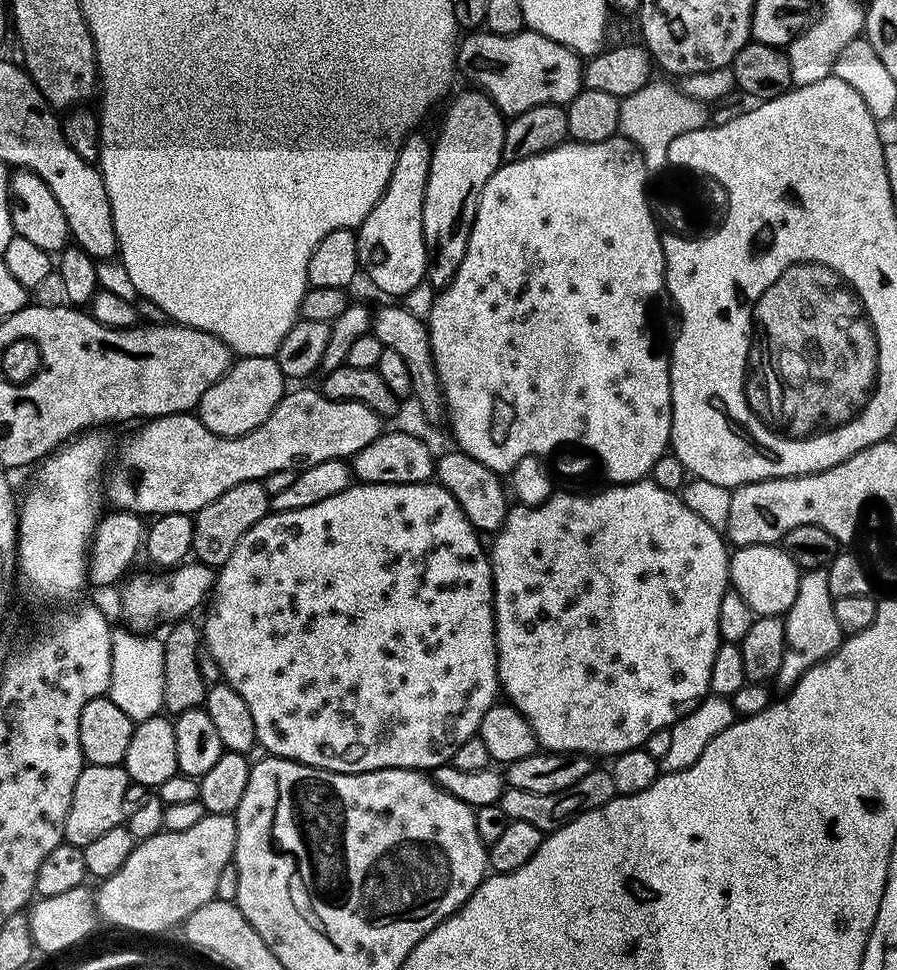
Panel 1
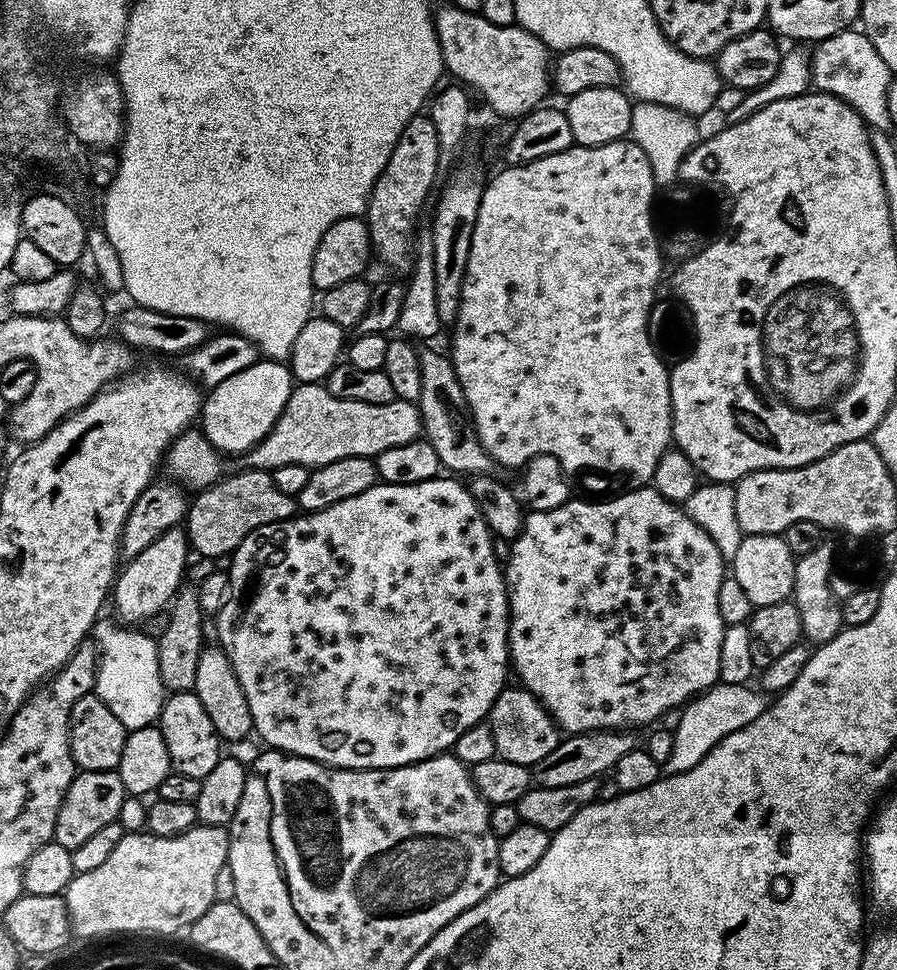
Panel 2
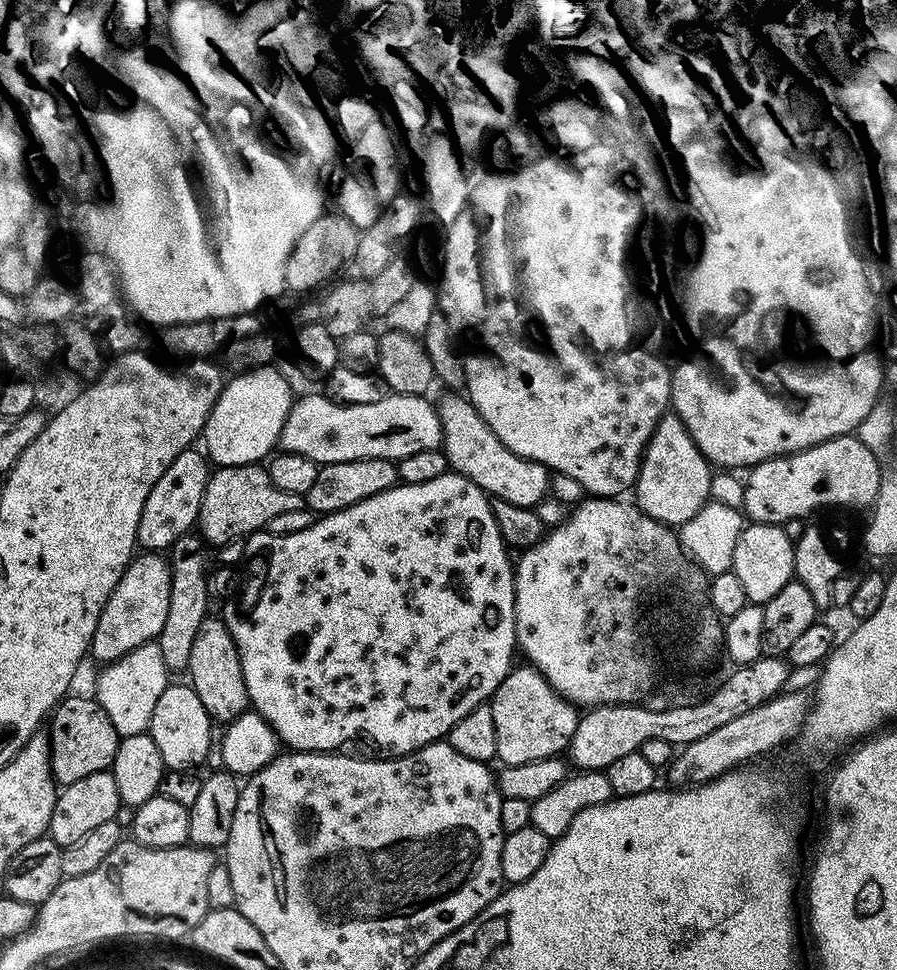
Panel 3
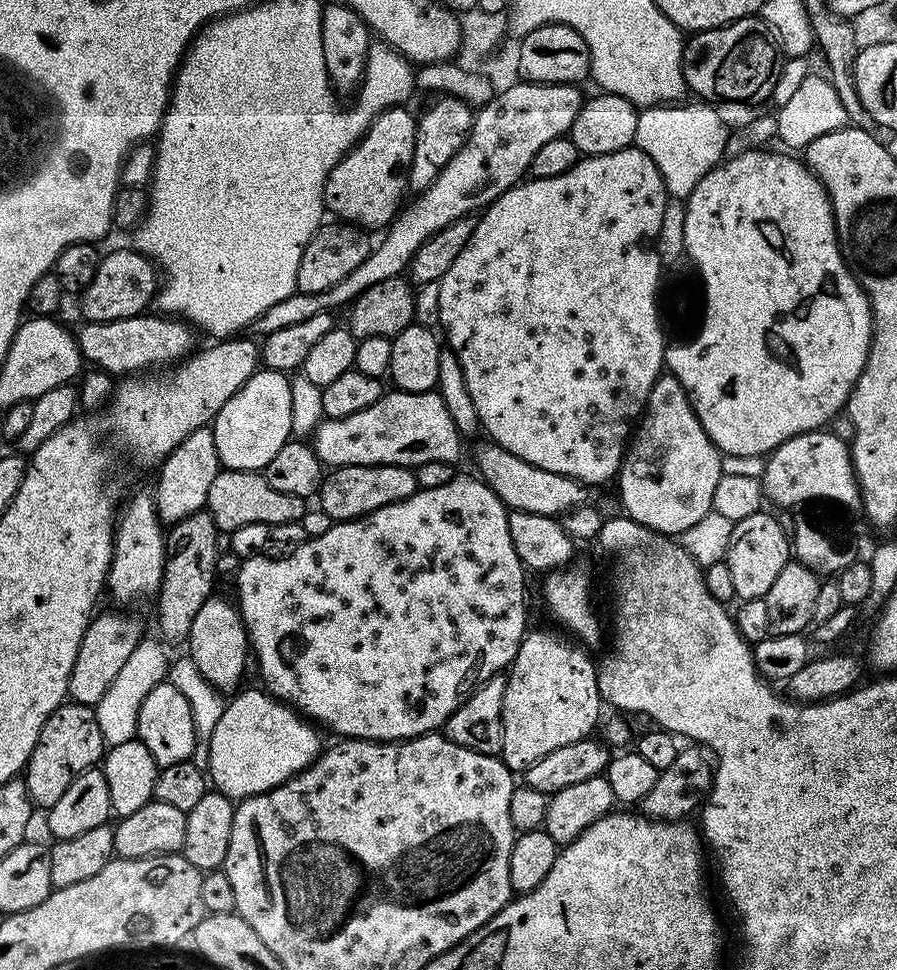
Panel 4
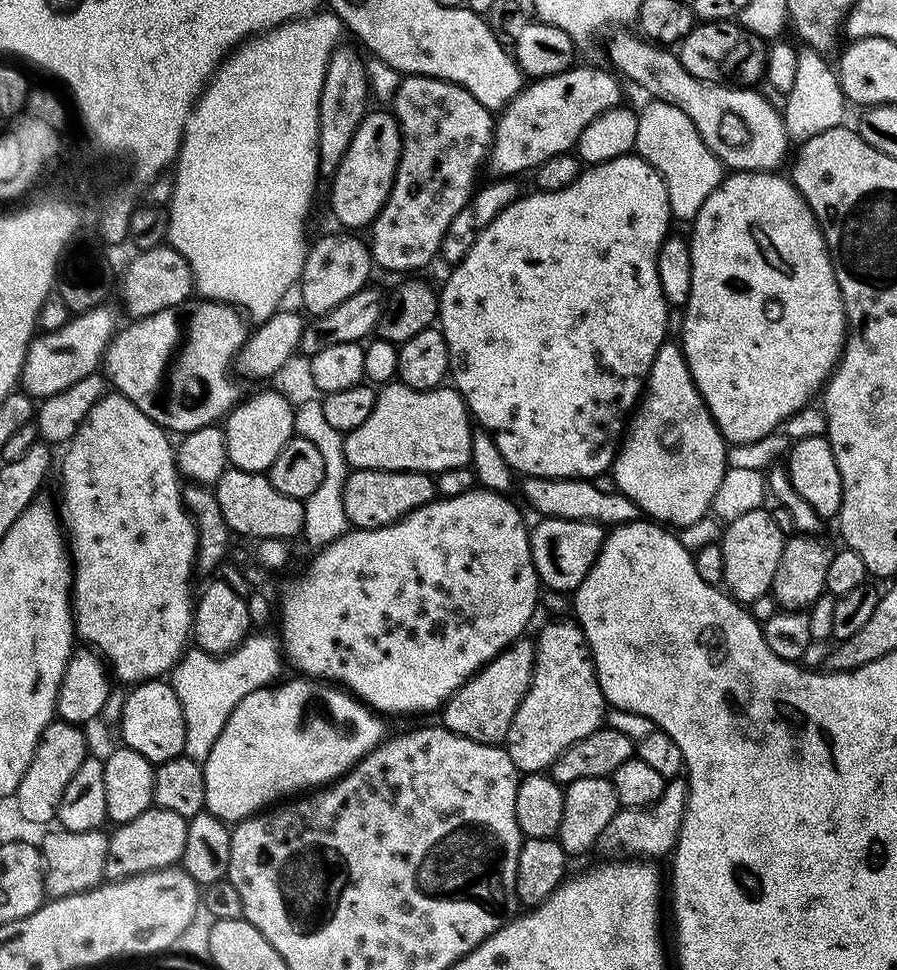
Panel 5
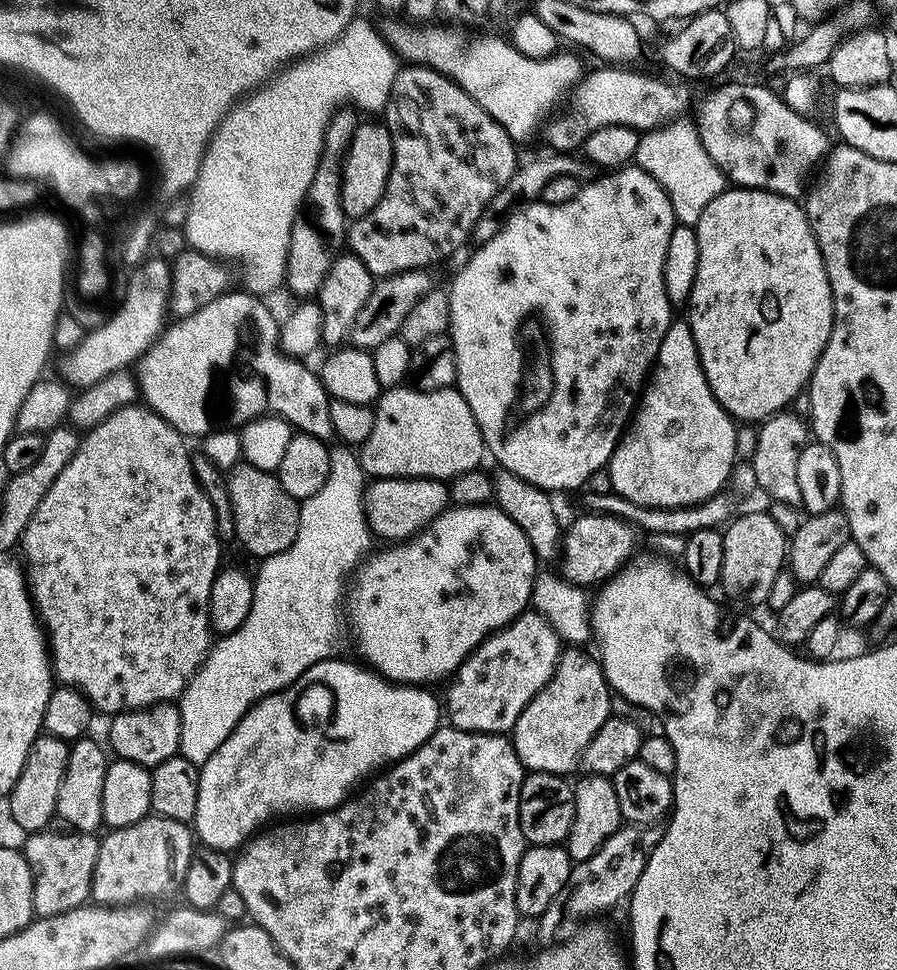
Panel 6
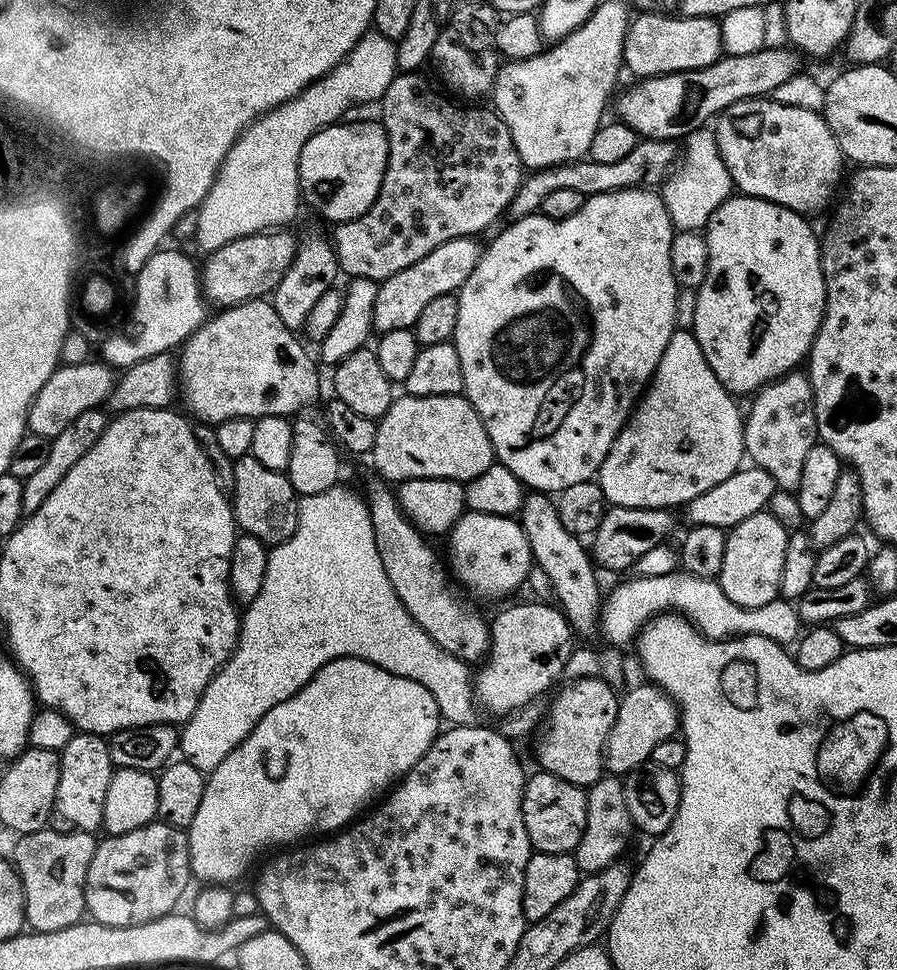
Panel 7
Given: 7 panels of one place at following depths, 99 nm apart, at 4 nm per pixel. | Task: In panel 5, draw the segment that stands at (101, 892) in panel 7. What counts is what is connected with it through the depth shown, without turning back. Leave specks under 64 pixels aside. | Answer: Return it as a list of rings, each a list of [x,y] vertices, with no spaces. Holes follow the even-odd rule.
[[[153,806],[138,814],[138,818],[130,818],[130,822],[115,825],[114,831],[108,841],[109,867],[113,871],[125,868],[122,870],[125,873],[135,874],[154,868],[176,866],[184,859],[188,820],[174,810]]]

